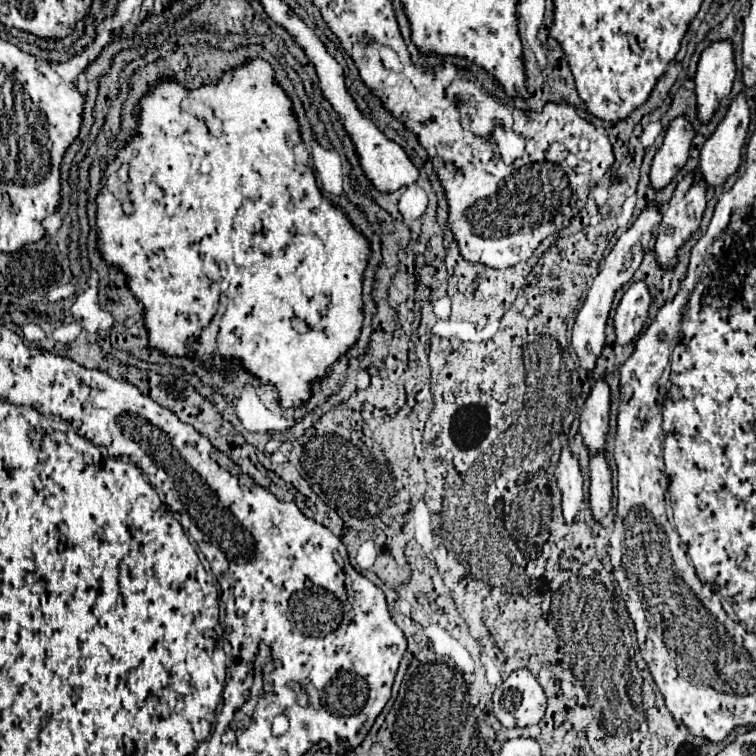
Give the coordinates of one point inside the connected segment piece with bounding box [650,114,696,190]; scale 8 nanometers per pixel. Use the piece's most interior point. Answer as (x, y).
(672, 156)

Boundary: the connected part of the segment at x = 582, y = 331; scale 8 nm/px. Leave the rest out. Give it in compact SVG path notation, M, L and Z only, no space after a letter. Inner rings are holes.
M658 204L646 206L642 210L642 214L634 220L634 224L630 226L630 230L626 230L618 238L616 246L604 258L604 264L600 268L600 274L594 278L594 284L592 284L588 296L586 296L584 306L578 312L578 318L576 318L574 330L572 330L572 348L576 350L578 360L580 360L580 364L582 364L582 368L586 372L592 372L592 368L594 368L594 364L596 364L602 348L604 348L604 326L606 326L606 320L608 320L608 312L610 312L610 306L612 306L612 298L614 298L616 290L622 288L626 282L630 282L630 278L638 270L638 266L642 262L642 256L644 256L644 244L652 238L652 232L660 224L660 220L662 220L660 206Z

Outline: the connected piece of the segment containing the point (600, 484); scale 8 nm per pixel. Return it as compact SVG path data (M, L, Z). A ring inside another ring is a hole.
M604 452L590 456L590 508L594 520L600 520L610 510L612 500L612 472Z

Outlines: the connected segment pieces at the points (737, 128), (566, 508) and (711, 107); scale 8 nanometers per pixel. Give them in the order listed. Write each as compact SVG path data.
M740 92L740 94L736 94L732 98L726 116L722 118L722 122L718 124L714 134L702 146L700 172L702 172L704 180L708 182L708 186L724 184L726 178L738 170L738 166L740 166L740 152L742 152L742 146L744 146L744 140L746 140L746 134L748 134L748 124L750 124L750 106L746 102L744 92Z
M568 446L562 448L556 466L556 480L558 480L558 488L562 490L564 520L572 522L584 506L584 492L582 492L582 474L580 474L578 456L572 454Z
M730 40L710 42L698 60L698 70L694 78L698 96L698 116L702 122L708 122L714 116L720 100L730 94L734 78L734 44Z

